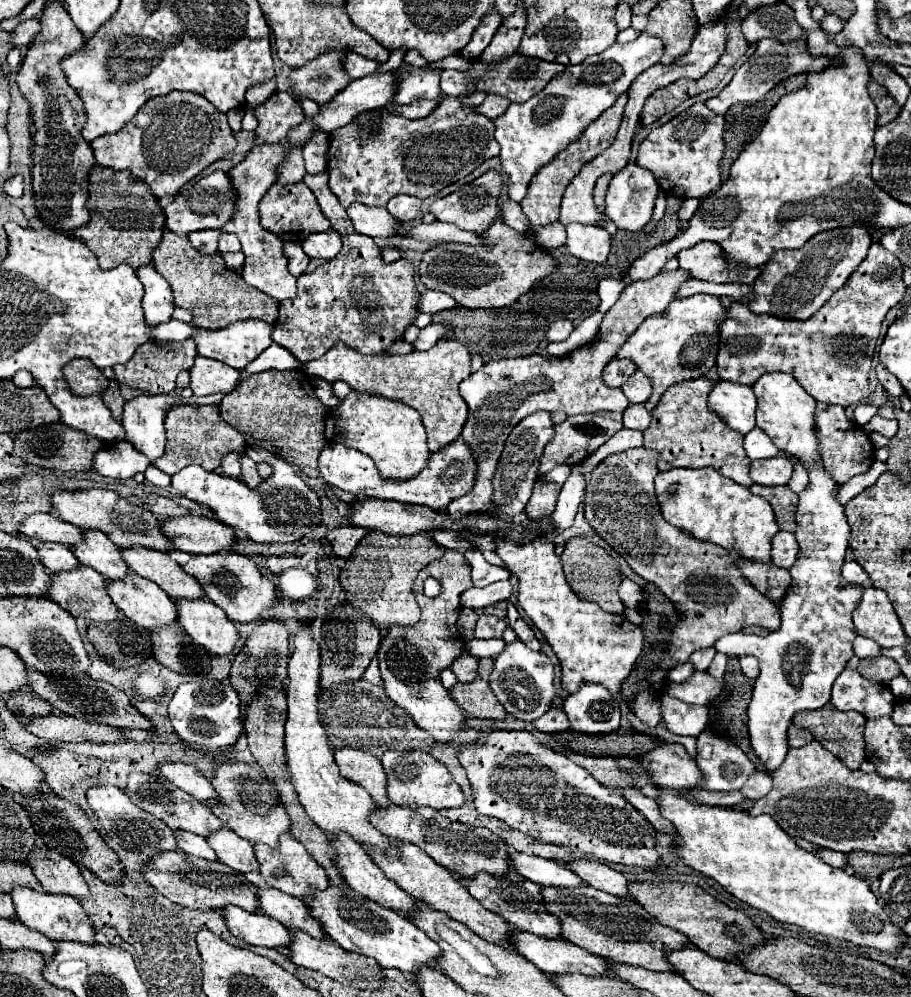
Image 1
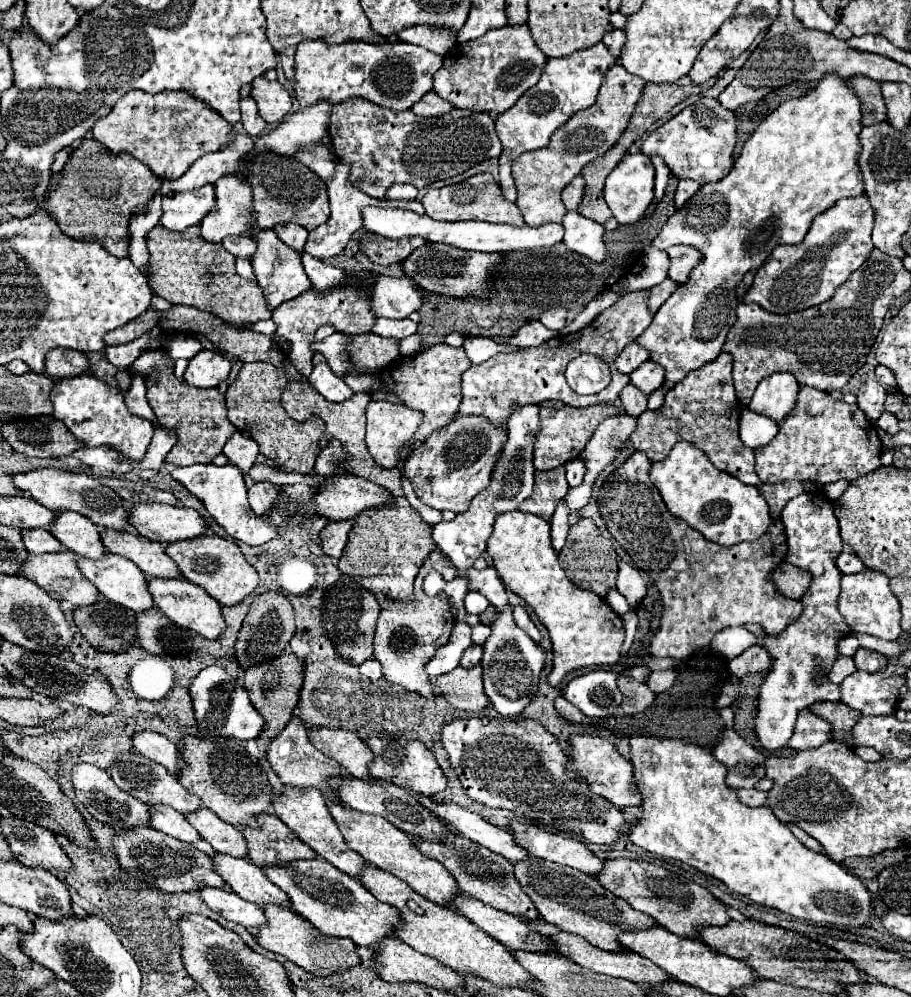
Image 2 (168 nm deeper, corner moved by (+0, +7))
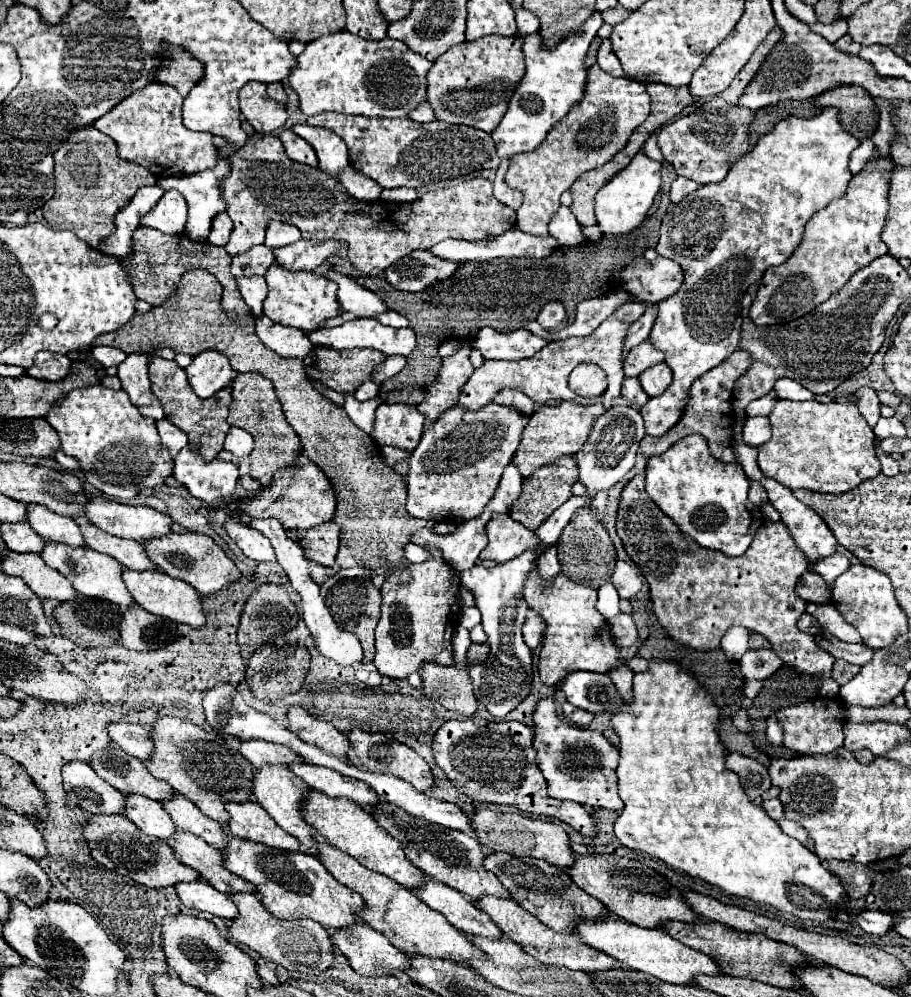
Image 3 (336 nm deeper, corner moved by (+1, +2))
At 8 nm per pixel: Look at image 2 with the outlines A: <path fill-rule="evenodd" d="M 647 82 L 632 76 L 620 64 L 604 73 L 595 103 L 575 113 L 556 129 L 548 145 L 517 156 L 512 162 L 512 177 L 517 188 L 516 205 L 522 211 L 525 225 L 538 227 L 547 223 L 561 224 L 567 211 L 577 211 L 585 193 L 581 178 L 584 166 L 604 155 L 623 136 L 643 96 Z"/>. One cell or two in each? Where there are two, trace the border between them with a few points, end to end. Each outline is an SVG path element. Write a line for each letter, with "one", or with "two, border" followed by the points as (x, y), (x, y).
A: two, border (580, 175), (576, 175), (561, 190), (560, 198), (567, 210)

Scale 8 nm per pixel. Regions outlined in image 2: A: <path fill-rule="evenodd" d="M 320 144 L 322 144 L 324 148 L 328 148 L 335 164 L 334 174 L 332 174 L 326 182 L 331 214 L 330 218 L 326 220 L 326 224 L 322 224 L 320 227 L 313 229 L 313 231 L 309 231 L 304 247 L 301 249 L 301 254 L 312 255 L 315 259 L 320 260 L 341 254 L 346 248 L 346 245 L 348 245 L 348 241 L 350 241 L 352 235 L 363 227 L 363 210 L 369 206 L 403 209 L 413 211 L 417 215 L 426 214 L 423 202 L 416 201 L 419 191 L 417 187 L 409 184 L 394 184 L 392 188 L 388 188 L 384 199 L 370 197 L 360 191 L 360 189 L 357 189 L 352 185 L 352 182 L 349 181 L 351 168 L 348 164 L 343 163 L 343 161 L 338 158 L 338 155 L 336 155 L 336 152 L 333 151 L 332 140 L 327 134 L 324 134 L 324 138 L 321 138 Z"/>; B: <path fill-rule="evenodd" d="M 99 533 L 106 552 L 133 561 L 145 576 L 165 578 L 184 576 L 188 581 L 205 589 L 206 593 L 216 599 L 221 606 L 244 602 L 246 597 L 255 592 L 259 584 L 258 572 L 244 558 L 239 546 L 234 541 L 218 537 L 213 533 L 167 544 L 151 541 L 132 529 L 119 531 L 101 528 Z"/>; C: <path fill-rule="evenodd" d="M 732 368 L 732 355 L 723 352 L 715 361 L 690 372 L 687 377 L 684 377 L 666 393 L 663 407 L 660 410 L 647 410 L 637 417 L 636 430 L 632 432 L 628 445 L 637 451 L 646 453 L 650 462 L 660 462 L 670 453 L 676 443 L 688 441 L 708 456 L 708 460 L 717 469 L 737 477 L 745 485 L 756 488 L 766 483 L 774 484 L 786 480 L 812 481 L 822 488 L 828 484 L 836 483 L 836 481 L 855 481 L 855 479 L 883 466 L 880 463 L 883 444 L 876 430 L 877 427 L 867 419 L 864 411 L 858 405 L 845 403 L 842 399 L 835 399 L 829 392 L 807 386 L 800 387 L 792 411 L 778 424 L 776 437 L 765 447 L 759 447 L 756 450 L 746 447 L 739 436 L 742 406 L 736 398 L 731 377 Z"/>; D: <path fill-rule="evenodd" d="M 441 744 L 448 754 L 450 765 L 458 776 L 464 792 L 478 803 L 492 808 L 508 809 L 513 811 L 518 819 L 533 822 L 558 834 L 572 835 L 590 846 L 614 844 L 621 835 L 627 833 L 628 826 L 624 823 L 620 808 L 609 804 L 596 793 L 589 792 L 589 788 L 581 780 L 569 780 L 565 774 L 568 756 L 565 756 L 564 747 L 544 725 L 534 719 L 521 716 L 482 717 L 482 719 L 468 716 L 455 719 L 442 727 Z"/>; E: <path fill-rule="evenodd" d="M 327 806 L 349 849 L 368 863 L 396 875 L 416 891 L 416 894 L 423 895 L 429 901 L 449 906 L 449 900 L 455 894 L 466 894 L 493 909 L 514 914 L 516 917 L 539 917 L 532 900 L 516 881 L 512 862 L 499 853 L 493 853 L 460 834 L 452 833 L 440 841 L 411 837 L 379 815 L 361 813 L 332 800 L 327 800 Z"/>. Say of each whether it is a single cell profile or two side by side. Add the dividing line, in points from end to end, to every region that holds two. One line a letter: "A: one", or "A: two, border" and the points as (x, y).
A: two, border (384, 198), (400, 199), (415, 199)
B: two, border (165, 544), (163, 552), (175, 564), (181, 575)
C: two, border (754, 450), (754, 469), (757, 477), (763, 483)
D: one
E: two, border (412, 837), (411, 842), (422, 853), (436, 860), (447, 871), (456, 883), (460, 893)

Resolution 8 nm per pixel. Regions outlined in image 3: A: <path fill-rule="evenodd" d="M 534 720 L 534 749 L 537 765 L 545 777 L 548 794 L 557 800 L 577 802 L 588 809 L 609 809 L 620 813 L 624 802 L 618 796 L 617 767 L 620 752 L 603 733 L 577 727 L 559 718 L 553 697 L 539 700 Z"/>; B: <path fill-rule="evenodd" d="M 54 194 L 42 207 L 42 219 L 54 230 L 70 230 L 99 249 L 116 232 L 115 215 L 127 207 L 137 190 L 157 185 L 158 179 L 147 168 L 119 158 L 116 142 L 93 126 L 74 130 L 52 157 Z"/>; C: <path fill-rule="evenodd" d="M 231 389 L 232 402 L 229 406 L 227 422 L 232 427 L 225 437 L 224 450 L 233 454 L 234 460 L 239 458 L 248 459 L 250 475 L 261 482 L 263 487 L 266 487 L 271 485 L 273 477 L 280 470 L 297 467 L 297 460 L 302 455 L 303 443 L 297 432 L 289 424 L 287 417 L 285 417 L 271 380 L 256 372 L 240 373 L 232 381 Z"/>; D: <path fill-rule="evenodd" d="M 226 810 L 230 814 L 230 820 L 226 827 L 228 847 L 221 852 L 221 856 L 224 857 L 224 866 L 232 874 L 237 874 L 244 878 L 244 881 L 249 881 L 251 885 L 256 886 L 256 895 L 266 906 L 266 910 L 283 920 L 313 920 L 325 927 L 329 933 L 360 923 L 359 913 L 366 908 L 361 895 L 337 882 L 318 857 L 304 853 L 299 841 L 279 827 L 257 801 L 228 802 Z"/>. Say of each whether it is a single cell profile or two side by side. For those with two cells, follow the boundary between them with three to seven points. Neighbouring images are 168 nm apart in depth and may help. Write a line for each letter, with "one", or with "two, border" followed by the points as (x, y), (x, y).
A: one
B: one
C: two, border (232, 427), (244, 429), (253, 438), (254, 445), (247, 458)
D: two, border (226, 830), (234, 837), (255, 841), (270, 847), (286, 851), (300, 850)

